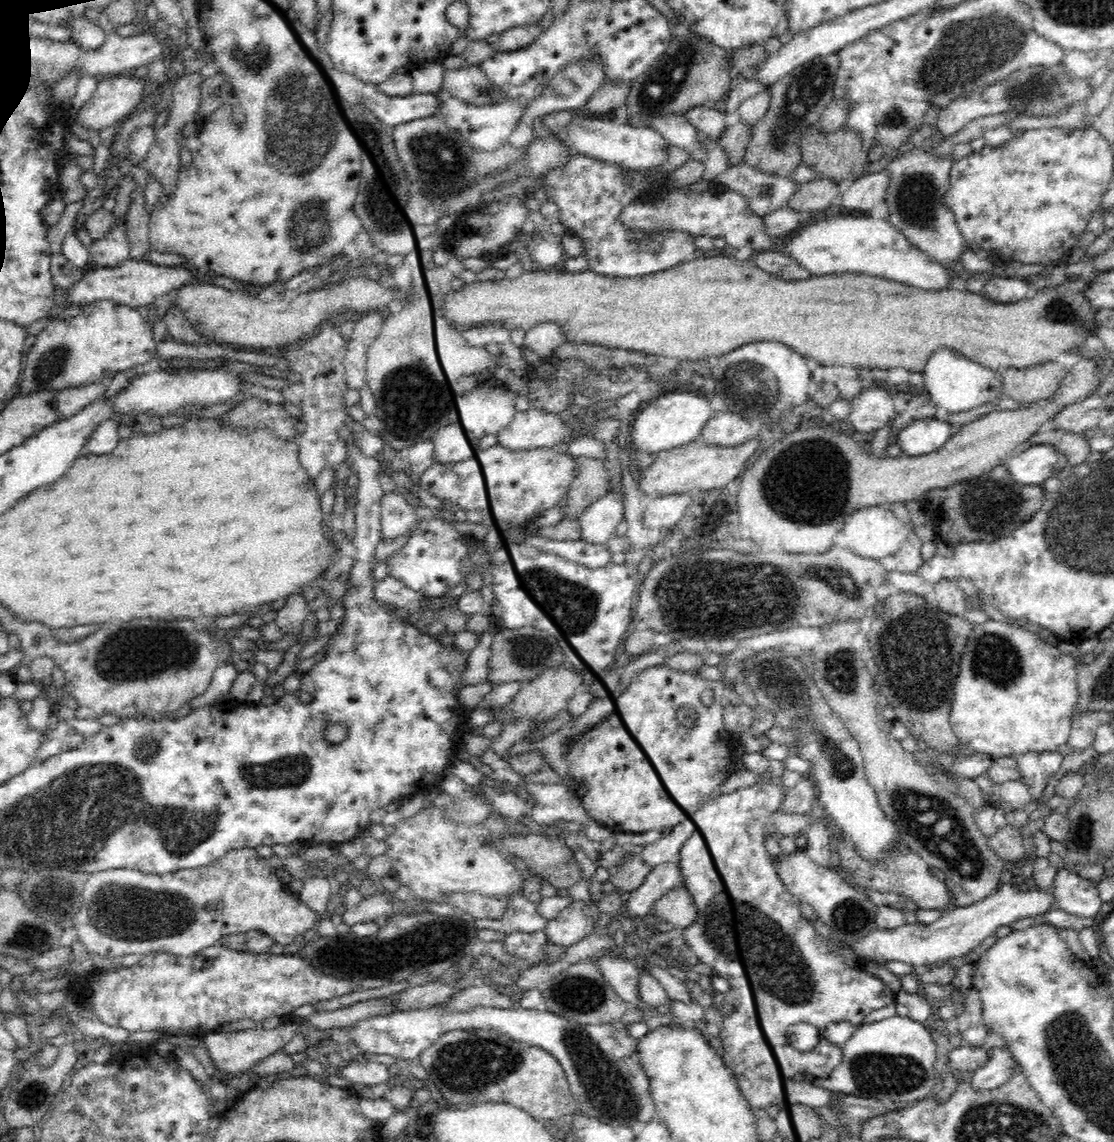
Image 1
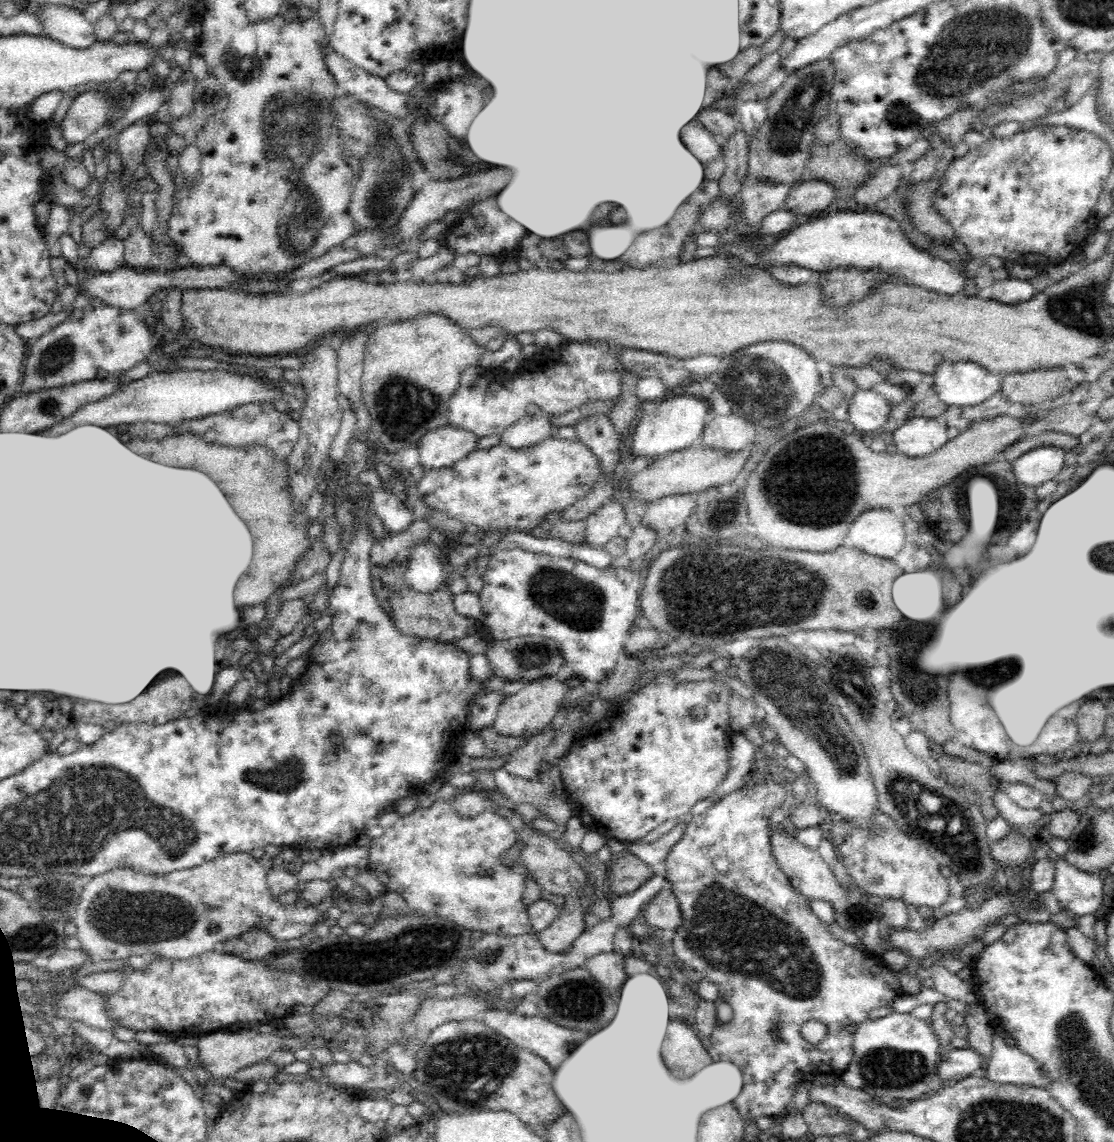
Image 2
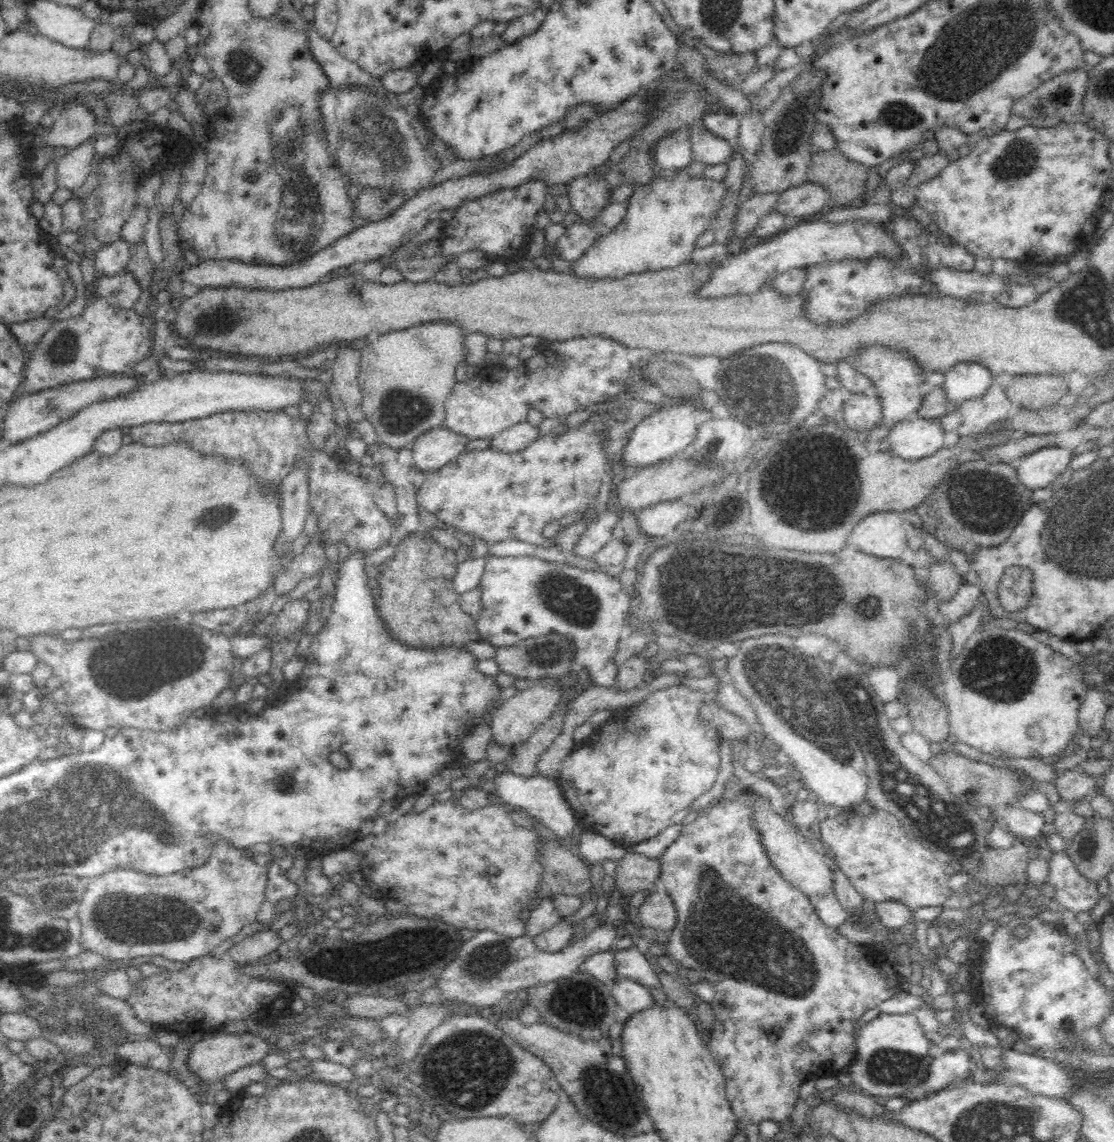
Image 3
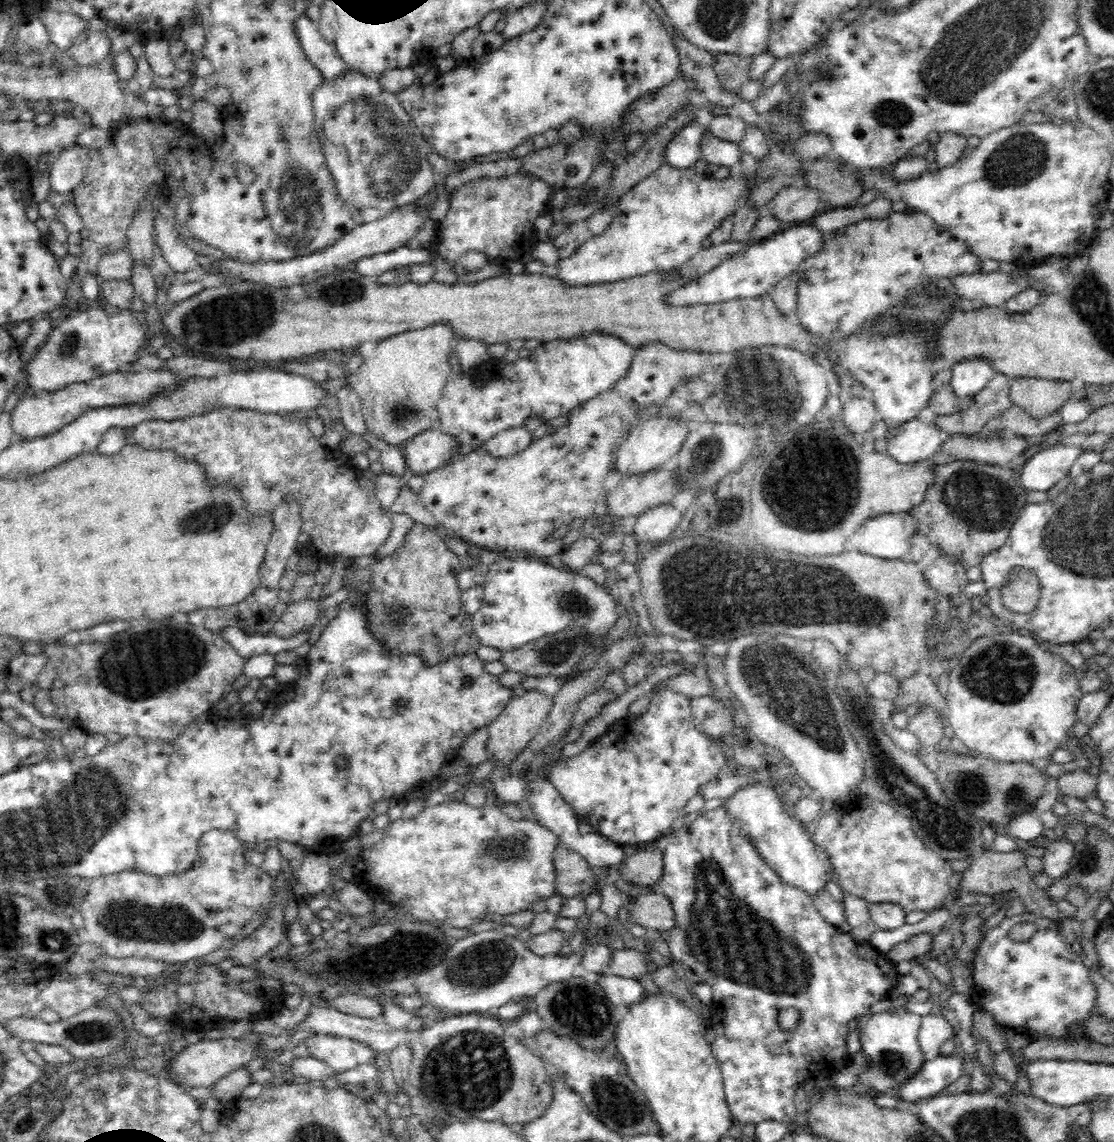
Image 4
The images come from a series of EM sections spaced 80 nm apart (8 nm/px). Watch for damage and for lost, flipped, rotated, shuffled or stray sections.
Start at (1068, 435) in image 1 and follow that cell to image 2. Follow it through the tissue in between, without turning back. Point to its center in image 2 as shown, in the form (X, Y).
(1050, 439)

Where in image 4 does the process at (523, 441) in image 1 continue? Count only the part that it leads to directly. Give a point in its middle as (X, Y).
(506, 444)

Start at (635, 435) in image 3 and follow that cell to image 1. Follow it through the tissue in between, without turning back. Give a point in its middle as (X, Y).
(677, 419)

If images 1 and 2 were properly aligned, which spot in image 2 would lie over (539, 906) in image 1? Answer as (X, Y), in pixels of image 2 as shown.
(533, 909)

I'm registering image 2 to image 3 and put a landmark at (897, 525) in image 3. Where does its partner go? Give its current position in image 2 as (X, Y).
(897, 525)

